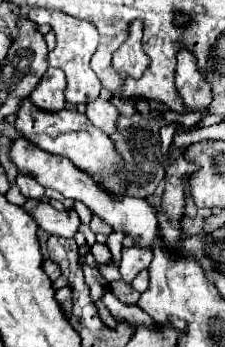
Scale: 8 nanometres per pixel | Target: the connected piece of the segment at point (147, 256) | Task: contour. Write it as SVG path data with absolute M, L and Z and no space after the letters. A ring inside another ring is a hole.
M130 246L122 248L122 262L120 262L120 274L124 282L132 282L136 274L144 268L148 268L152 260L152 248L148 246Z

